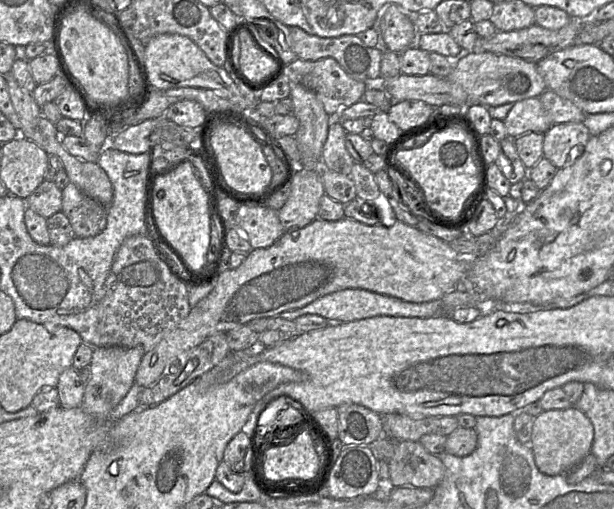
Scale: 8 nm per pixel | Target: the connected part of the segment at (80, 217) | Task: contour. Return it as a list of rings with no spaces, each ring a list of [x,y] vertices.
[[[73,183],[62,190],[62,210],[75,237],[86,238],[101,233],[107,224],[106,207],[88,197]]]

